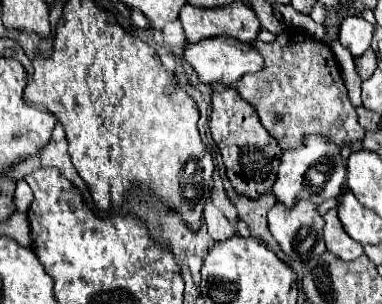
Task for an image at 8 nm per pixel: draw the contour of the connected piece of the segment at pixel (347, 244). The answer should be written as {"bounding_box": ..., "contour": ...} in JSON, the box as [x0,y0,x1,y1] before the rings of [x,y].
{"bounding_box":[324,209,362,261],"contour":[[[330,209],[324,215],[324,239],[326,239],[326,249],[332,251],[334,255],[338,255],[344,261],[356,259],[362,255],[362,245],[354,243],[354,239],[350,239],[338,219],[338,209]]]}

